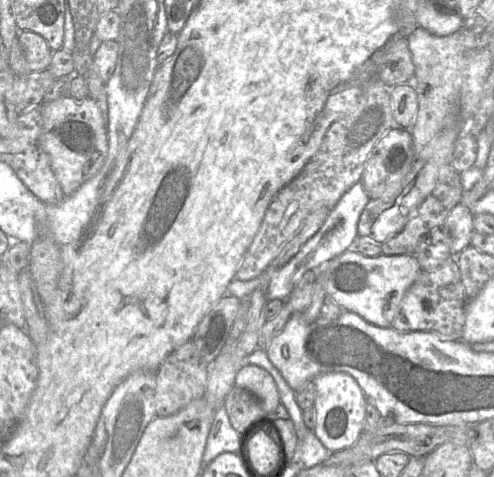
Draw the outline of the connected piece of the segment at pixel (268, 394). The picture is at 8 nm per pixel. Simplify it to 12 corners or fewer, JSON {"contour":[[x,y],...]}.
{"contour":[[243,366],[235,386],[257,397],[266,414],[281,403],[275,380]]}

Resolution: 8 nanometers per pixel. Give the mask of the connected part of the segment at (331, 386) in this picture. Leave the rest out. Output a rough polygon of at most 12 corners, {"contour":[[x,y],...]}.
{"contour":[[345,372],[316,386],[315,435],[331,453],[363,432],[367,397]]}

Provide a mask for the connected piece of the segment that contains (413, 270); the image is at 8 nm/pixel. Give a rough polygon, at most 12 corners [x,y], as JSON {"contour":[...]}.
{"contour":[[355,249],[323,263],[327,295],[391,327],[421,267]]}

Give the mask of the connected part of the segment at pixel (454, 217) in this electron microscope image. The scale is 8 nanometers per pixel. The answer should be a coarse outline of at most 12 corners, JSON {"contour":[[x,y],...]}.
{"contour":[[458,203],[440,227],[452,256],[470,245],[473,213]]}

